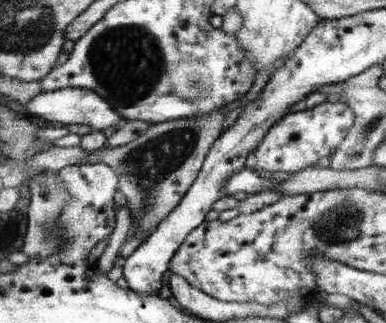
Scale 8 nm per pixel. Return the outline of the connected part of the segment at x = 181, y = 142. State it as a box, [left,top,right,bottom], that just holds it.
[83,105,228,238]

